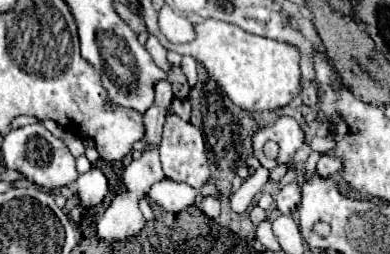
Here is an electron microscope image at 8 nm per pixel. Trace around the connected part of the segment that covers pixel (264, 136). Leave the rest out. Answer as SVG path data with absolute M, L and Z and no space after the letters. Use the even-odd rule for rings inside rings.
M281 116L273 126L269 128L261 128L255 136L253 136L253 150L255 150L255 158L265 166L265 168L275 168L277 164L285 164L293 158L293 154L303 146L303 130L299 128L299 124L289 118L289 116ZM265 142L277 142L279 146L279 156L275 160L269 160L263 154L263 144Z

